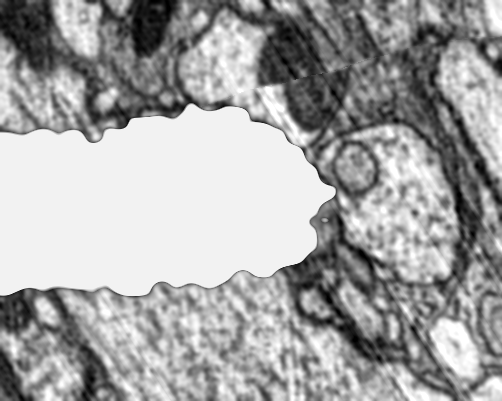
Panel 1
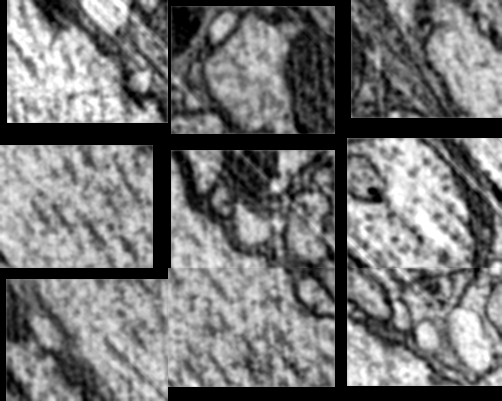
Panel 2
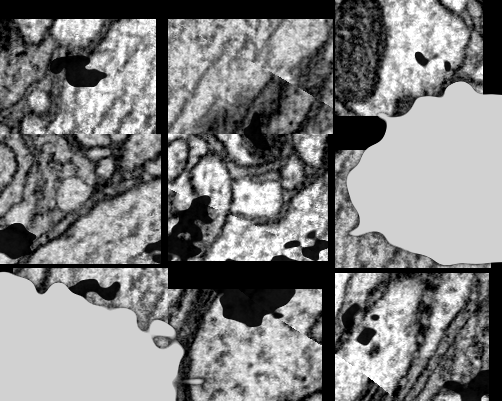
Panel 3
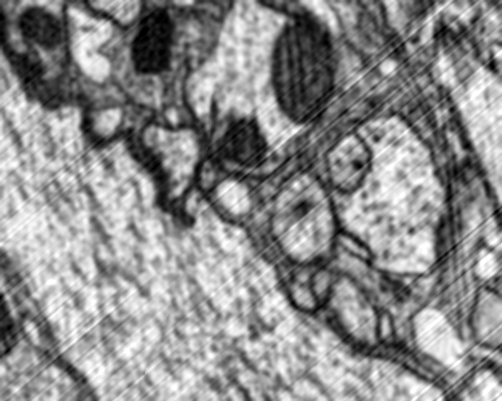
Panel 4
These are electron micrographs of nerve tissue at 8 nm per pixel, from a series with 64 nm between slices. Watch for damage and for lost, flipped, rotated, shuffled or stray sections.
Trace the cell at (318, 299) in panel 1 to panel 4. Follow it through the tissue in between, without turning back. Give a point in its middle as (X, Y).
(301, 295)

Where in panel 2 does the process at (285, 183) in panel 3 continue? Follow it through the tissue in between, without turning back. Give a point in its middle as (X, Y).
(222, 201)

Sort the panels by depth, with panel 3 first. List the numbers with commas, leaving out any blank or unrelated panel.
3, 2, 1, 4

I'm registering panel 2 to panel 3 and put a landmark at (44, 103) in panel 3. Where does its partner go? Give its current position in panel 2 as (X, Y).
(139, 73)

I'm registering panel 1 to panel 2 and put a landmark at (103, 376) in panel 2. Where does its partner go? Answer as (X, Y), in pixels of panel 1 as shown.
(100, 355)

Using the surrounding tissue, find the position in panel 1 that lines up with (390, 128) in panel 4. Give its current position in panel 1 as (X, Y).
(398, 140)

